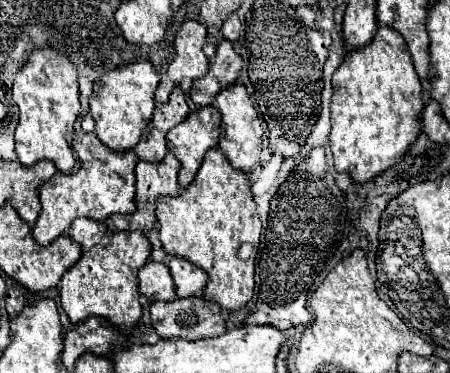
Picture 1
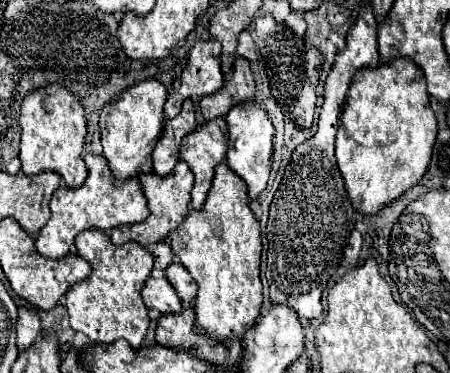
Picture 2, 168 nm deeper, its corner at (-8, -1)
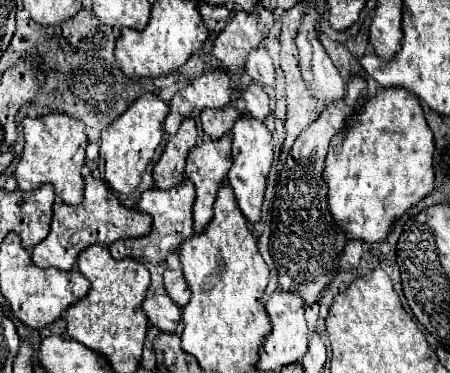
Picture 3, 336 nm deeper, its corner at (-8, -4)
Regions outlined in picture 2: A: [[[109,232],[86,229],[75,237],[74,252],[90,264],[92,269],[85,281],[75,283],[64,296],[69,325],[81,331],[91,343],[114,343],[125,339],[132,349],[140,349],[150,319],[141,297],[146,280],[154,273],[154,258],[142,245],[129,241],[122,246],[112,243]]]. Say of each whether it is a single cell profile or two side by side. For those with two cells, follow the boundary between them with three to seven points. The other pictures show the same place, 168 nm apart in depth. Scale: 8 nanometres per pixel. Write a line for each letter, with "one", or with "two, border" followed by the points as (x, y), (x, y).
A: one

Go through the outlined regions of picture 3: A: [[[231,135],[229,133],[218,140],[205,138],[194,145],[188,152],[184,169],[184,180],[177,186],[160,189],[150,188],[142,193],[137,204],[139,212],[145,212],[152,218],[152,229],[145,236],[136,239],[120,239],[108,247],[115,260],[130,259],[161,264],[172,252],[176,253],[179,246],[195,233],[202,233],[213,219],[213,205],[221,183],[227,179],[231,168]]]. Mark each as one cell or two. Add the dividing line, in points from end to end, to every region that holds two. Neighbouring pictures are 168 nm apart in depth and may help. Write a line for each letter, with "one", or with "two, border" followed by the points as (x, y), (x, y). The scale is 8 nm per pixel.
A: two, border (185, 177), (194, 187), (194, 201), (192, 205), (192, 228), (194, 233)

